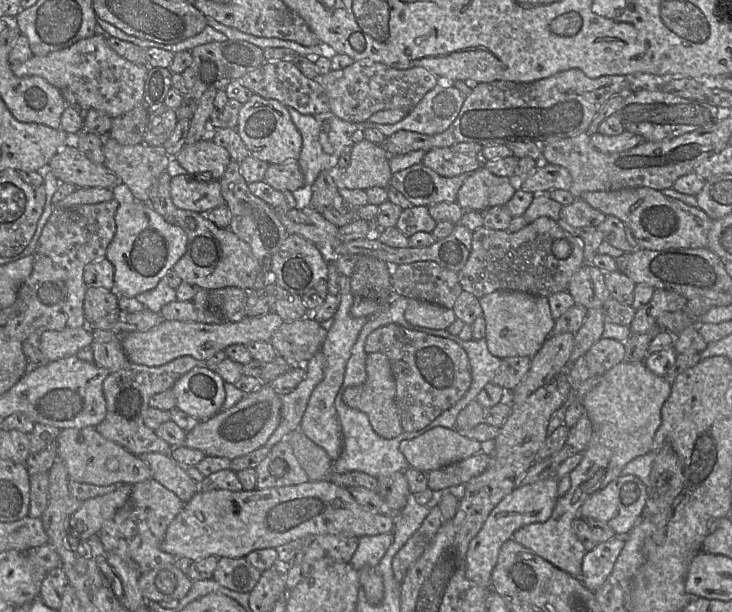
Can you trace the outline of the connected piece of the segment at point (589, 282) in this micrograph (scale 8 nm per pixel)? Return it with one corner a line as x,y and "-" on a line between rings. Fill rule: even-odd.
583,264
573,275
567,291
575,303
591,308
602,308
604,302
612,297
604,280
604,272
593,264

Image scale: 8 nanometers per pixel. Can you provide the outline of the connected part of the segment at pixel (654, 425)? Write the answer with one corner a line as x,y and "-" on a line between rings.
622,361
602,375
601,381
582,399
582,405
590,419
593,432
587,448
583,451
580,464
570,472
570,488
565,495
558,497
550,518
543,523
532,523
518,529
513,539
529,548
557,568
568,574
582,578
582,562
586,550
572,529
573,520
579,515
579,509
594,493
621,475
624,466
631,460
652,450
656,431
661,425
661,410
671,393
671,384
661,376
651,372
644,361

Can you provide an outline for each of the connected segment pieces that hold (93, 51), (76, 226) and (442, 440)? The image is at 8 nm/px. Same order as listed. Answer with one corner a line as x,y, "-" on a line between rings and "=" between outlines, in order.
95,33
93,36
81,39
68,48
51,52
43,56
33,55
22,63
13,63
12,72
17,77
40,76
56,87
67,106
77,107
82,112
97,110
111,118
118,117
138,105
143,104
144,86
148,66
137,65
118,55
109,45
106,36
=
115,199
96,204
72,207
54,207
43,227
36,245
36,252
49,257
67,273
67,297
62,312
67,317
67,327
86,325
84,298
87,285
83,280
87,264
106,257
106,251
116,233
115,214
119,203
=
439,426
402,441
399,450
409,467
429,472
479,453
481,443
467,438
457,429

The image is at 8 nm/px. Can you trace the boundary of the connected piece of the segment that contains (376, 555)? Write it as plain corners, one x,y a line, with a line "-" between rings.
393,532
360,537
350,564
358,571
366,567
376,567
391,546
393,539

